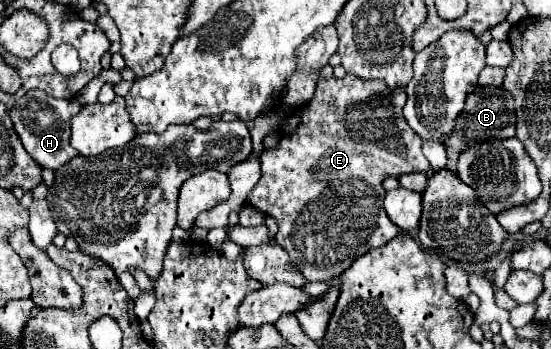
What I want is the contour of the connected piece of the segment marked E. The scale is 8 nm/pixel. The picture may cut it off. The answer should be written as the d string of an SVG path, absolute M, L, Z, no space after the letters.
M358 76L320 80L314 98L290 114L276 150L262 154L262 178L246 200L258 212L276 218L280 226L276 242L290 254L310 282L338 278L356 258L384 246L400 234L400 228L396 228L384 212L382 200L386 190L382 188L382 180L386 176L428 170L422 140L404 120L404 104L404 88L388 88L382 80L360 80Z

